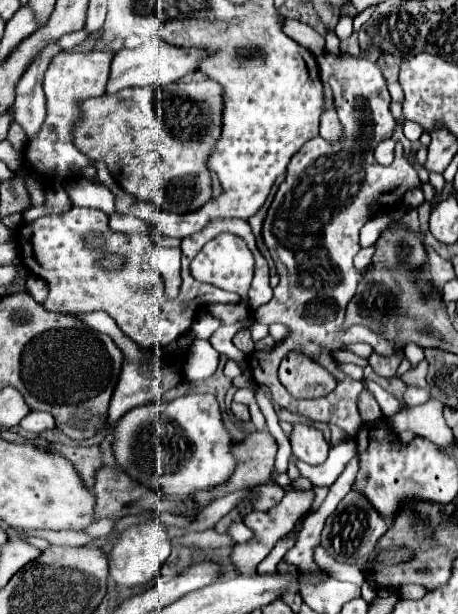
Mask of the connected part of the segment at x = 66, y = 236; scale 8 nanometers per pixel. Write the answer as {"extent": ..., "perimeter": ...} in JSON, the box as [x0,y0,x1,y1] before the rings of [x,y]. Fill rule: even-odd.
{"extent":[28,207,272,347],"perimeter":[[[72,207],[64,215],[48,215],[40,217],[32,223],[28,223],[30,229],[30,245],[36,263],[40,265],[36,271],[38,275],[48,283],[50,295],[42,303],[48,311],[58,311],[58,313],[90,313],[90,311],[104,311],[108,313],[118,327],[128,335],[132,341],[136,341],[140,347],[164,347],[166,343],[176,341],[178,337],[184,335],[194,323],[194,317],[198,315],[198,309],[202,305],[210,303],[236,303],[240,301],[238,293],[228,293],[220,287],[214,287],[210,283],[200,283],[192,277],[190,273],[190,263],[192,259],[200,253],[200,249],[220,231],[230,231],[240,235],[254,253],[256,259],[256,271],[254,271],[254,281],[248,291],[250,307],[258,309],[260,305],[268,303],[272,299],[272,287],[270,287],[270,269],[264,259],[264,255],[256,247],[256,237],[252,235],[252,229],[248,221],[244,219],[212,219],[204,231],[194,233],[192,237],[182,239],[182,289],[176,299],[166,299],[162,293],[162,281],[154,279],[154,271],[150,269],[148,257],[154,251],[154,241],[148,235],[122,235],[122,233],[112,233],[108,229],[108,215],[100,209],[86,209],[86,207]],[[98,231],[104,233],[106,245],[102,251],[90,251],[84,249],[82,245],[82,235]],[[102,255],[120,255],[122,267],[118,271],[110,271],[104,267],[98,267],[98,261]],[[134,321],[138,321],[138,327],[132,327]],[[128,329],[128,331],[126,331]],[[132,329],[132,331],[130,331]],[[146,333],[168,333],[168,339],[146,339]]]}

